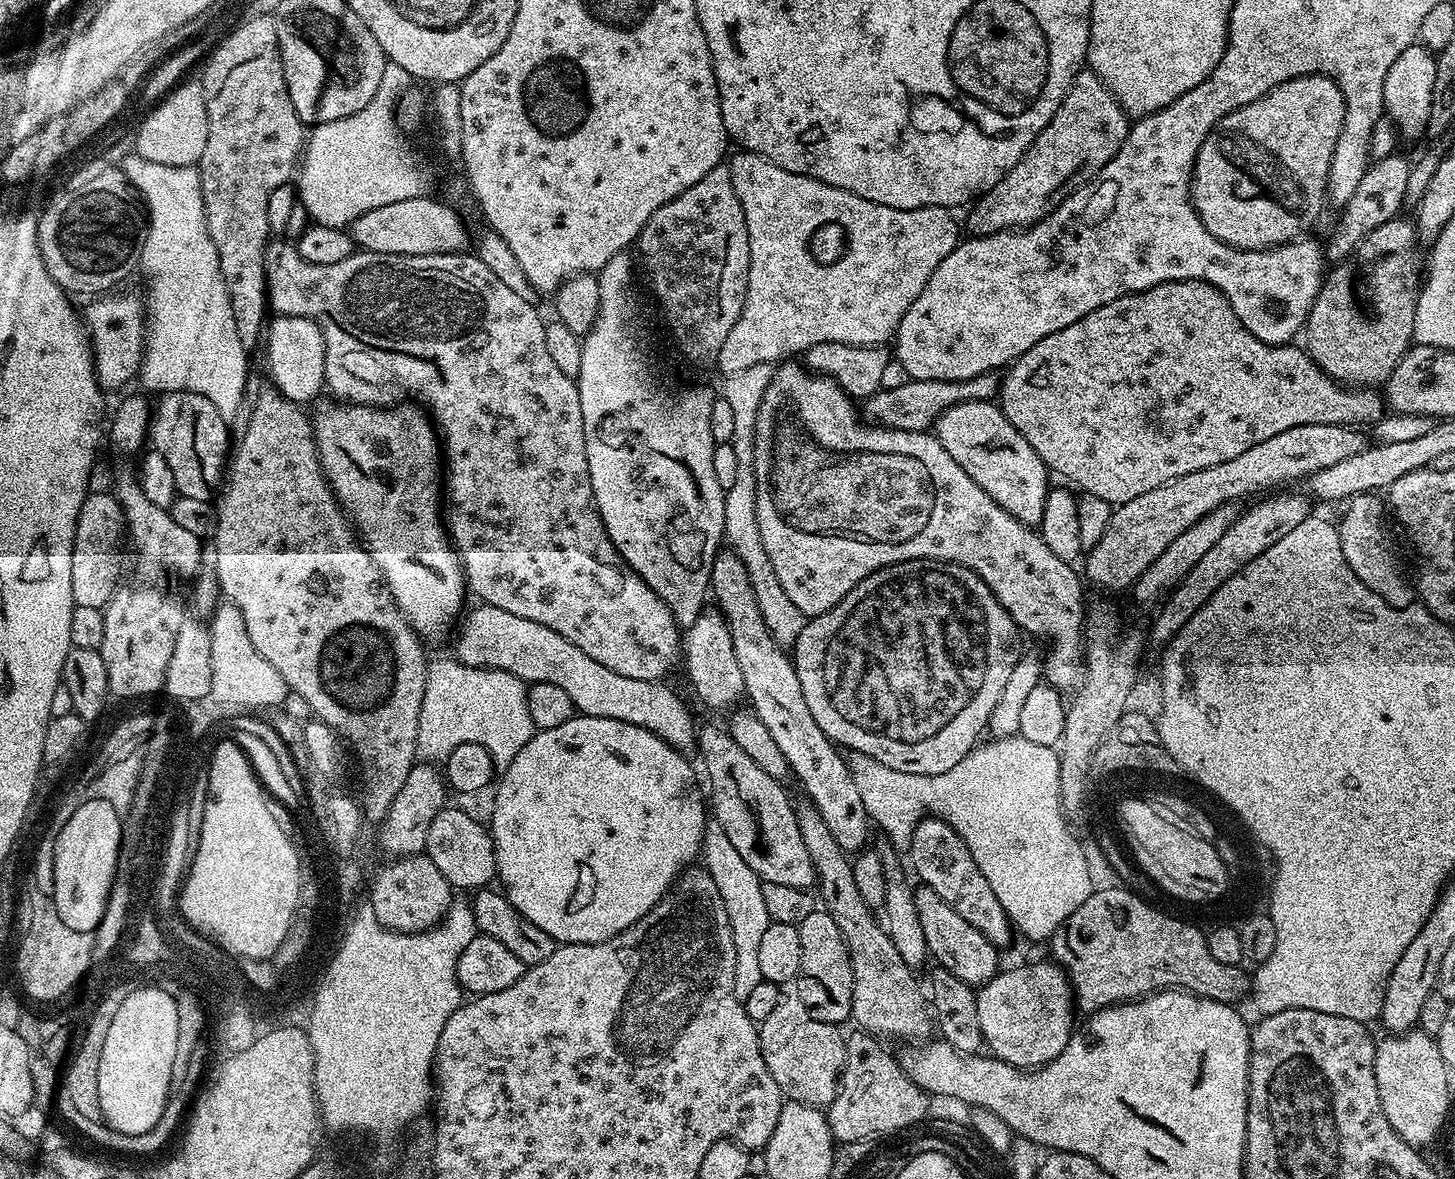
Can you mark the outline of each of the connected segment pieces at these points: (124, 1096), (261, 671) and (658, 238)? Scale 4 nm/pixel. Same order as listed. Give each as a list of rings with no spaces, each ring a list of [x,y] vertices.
[[[138,986],[135,997],[120,1008],[120,1016],[114,1018],[112,1032],[106,1033],[102,1056],[98,1061],[96,1102],[104,1124],[122,1134],[144,1134],[163,1114],[168,1097],[174,1088],[172,1067],[178,1050],[178,1006],[176,996],[152,987]]]
[[[217,603],[215,612],[211,613],[208,624],[210,634],[210,690],[208,696],[216,704],[225,704],[228,708],[240,710],[271,710],[283,705],[290,696],[288,683],[254,650],[250,634],[246,634],[246,622],[242,622],[242,610],[236,604]]]
[[[728,167],[710,170],[702,182],[694,182],[694,186],[666,202],[666,206],[654,210],[639,234],[639,248],[644,272],[681,354],[692,364],[715,365],[718,350],[722,350],[722,342],[726,342],[726,334],[730,334],[730,326],[734,326],[738,314],[742,314],[750,274],[750,238]]]

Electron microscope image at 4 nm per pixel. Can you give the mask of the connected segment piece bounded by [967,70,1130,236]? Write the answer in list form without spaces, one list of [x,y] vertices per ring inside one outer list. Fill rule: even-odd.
[[[1082,70],[1072,79],[1066,98],[1062,98],[1062,106],[1054,110],[1054,118],[1050,118],[1042,134],[1038,134],[1038,138],[1030,142],[1026,154],[1022,154],[1022,158],[1018,158],[1013,168],[967,209],[969,233],[972,236],[989,236],[995,232],[1029,228],[1031,224],[1046,218],[1065,198],[1094,179],[1102,170],[1102,166],[1106,166],[1106,162],[1110,162],[1110,158],[1118,154],[1129,127],[1128,113],[1102,82],[1102,78],[1098,78],[1098,74],[1090,70]]]

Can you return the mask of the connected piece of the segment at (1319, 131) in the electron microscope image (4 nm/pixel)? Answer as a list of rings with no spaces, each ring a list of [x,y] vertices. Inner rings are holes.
[[[1299,76],[1293,80],[1282,82],[1274,86],[1262,98],[1226,114],[1210,130],[1206,142],[1196,155],[1194,170],[1192,171],[1192,205],[1202,218],[1202,226],[1214,234],[1222,242],[1230,246],[1240,248],[1244,252],[1250,250],[1262,250],[1263,248],[1276,248],[1280,244],[1290,244],[1293,240],[1307,237],[1308,232],[1320,220],[1320,215],[1324,212],[1324,204],[1328,200],[1328,171],[1330,170],[1330,158],[1334,158],[1334,146],[1338,142],[1338,134],[1342,134],[1342,122],[1344,121],[1344,95],[1335,80],[1331,76]]]

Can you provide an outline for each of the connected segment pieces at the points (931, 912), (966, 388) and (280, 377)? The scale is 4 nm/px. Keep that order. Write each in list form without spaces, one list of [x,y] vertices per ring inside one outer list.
[[[923,886],[917,887],[914,891],[914,906],[918,906],[918,922],[922,922],[922,935],[926,938],[926,946],[928,947],[929,957],[941,968],[945,968],[950,974],[954,974],[954,978],[962,978],[962,982],[979,986],[985,984],[991,976],[996,975],[1001,967],[998,955],[998,949],[987,938],[983,937],[978,930],[974,930],[974,926],[970,926],[970,922],[965,922],[961,916],[954,910],[954,906],[949,906],[947,902],[942,902],[942,898],[938,898],[938,894],[934,894],[934,890]]]
[[[995,373],[969,380],[908,380],[906,386],[881,387],[879,392],[863,401],[862,412],[876,426],[907,432],[928,432],[950,406],[971,400],[992,400],[999,393],[999,381]]]
[[[277,315],[266,332],[266,364],[272,378],[271,383],[288,400],[307,404],[324,388],[325,338],[321,328],[310,318]]]

